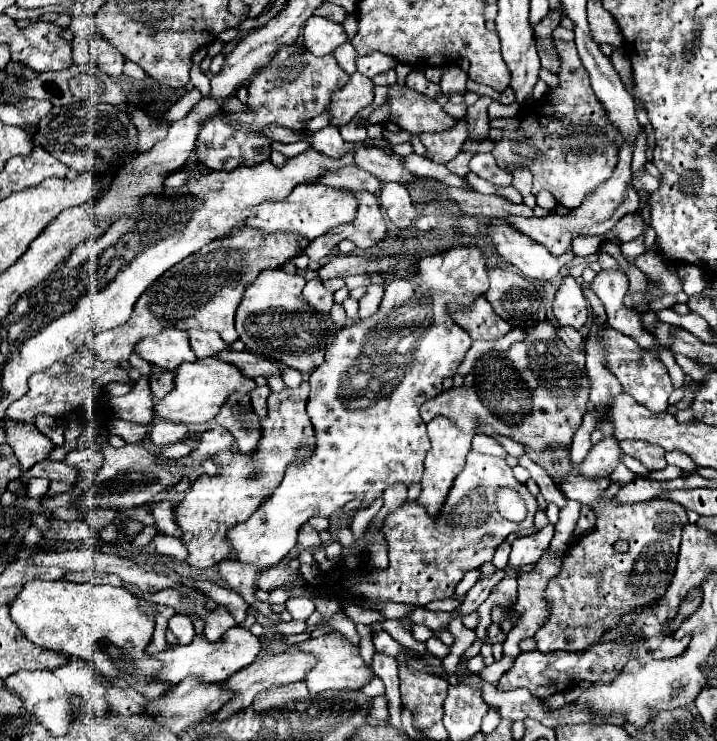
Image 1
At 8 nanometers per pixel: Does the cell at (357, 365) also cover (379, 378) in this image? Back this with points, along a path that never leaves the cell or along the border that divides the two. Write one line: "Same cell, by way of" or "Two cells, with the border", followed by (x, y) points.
Same cell, by way of (369, 369)

